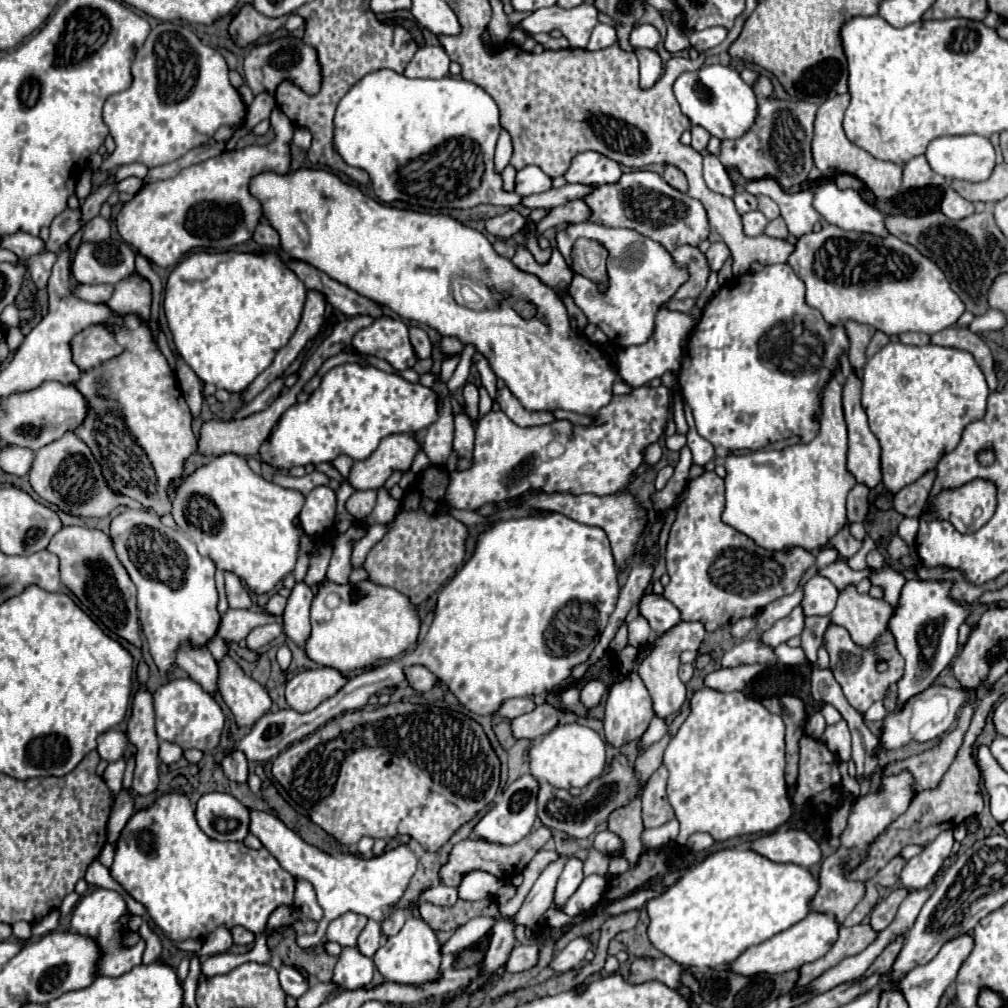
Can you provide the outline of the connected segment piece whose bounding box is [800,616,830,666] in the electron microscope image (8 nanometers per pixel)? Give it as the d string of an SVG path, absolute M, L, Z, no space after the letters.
M814 616L814 618L806 618L806 622L804 622L804 630L800 634L802 650L806 652L806 658L810 660L812 666L816 664L816 652L822 646L822 636L824 636L824 630L828 628L828 624L830 624L828 616L822 616L822 618Z

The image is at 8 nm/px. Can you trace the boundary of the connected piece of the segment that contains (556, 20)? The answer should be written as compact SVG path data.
M586 2L568 10L560 6L540 8L532 12L520 26L516 26L508 40L514 44L522 44L530 34L560 30L572 48L584 50L594 26L598 24L598 14L600 12L596 10L596 6Z

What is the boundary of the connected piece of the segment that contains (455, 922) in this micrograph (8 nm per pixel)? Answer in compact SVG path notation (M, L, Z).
M484 898L476 902L458 900L454 906L434 906L430 902L422 902L418 906L420 916L434 928L434 930L456 930L458 926L466 924L476 916L496 916L498 904L494 898Z

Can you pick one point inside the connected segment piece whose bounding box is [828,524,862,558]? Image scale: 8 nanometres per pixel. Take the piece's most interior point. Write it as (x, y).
(844, 542)

